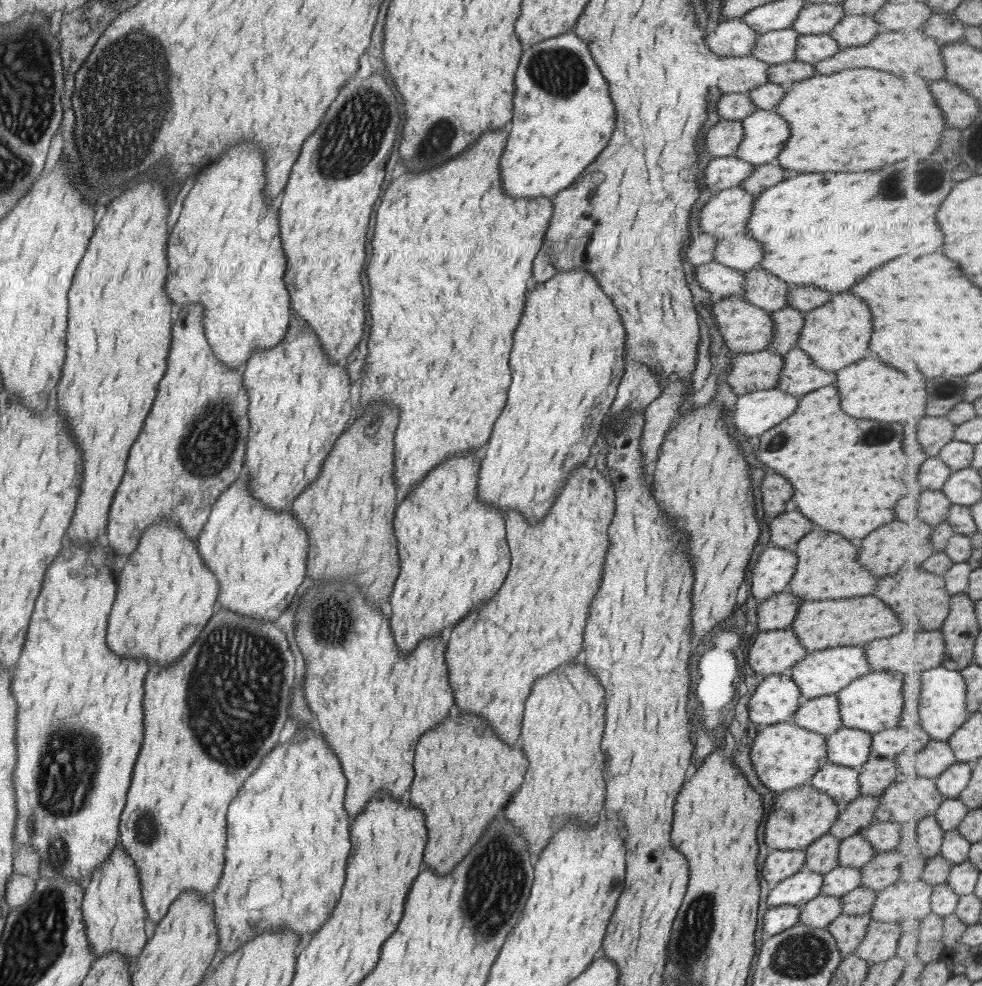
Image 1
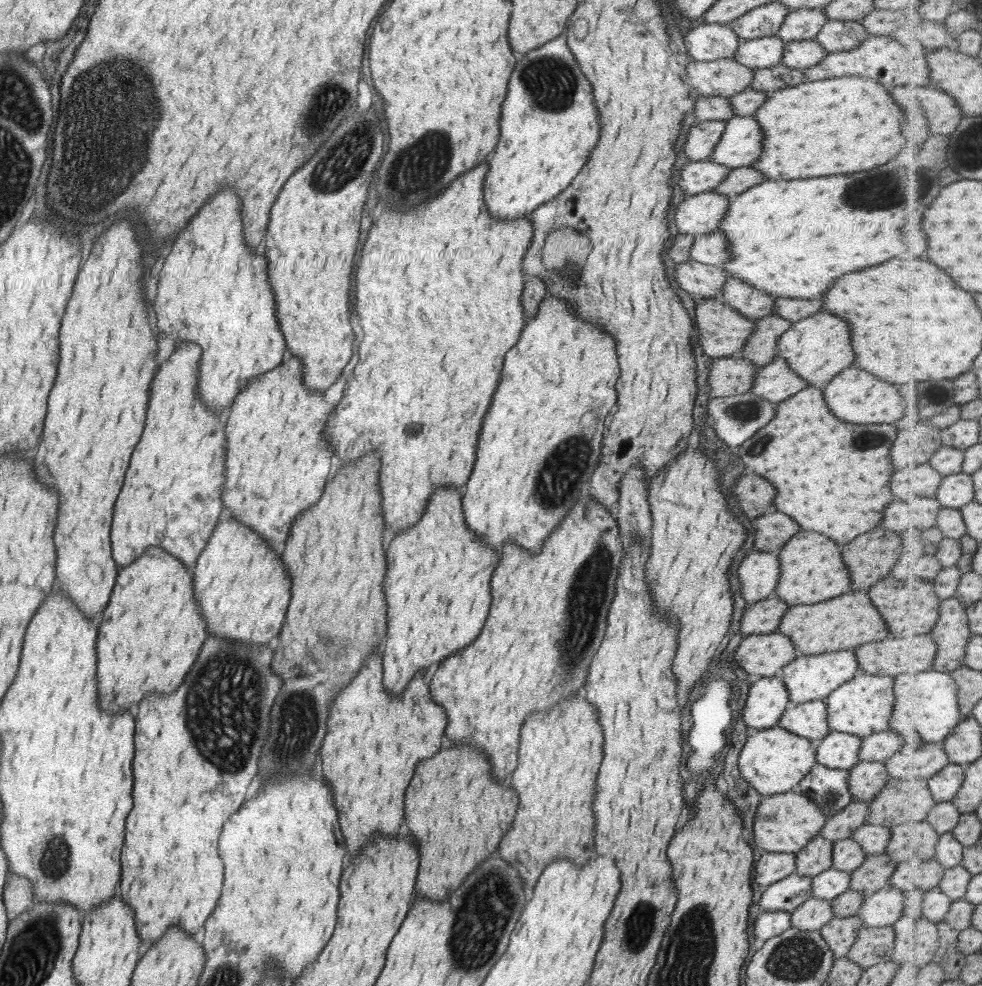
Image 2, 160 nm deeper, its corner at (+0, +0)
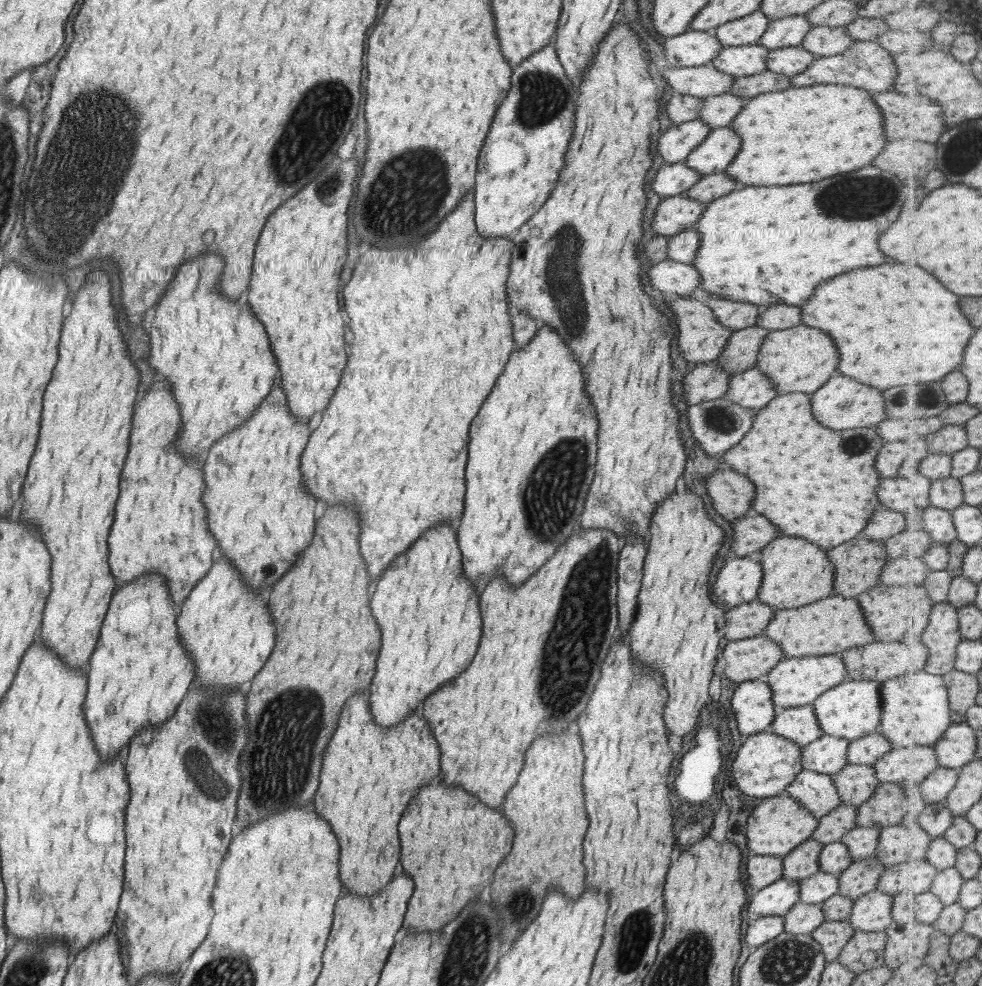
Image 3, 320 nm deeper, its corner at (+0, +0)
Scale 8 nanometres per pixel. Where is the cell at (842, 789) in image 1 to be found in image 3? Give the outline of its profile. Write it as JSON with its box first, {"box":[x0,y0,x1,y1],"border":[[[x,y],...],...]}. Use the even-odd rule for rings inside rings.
{"box":[784,770,841,819],"border":[[[812,770],[799,771],[785,787],[784,795],[798,802],[815,819],[823,818],[841,804],[830,775]]]}

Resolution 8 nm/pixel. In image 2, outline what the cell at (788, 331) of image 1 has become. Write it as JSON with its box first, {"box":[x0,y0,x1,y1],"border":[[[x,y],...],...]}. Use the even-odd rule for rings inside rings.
{"box":[736,314,790,367],"border":[[[773,314],[757,319],[754,321],[755,330],[747,338],[743,350],[736,355],[737,358],[751,361],[757,367],[771,363],[776,357],[777,338],[787,330],[790,324],[788,320]]]}

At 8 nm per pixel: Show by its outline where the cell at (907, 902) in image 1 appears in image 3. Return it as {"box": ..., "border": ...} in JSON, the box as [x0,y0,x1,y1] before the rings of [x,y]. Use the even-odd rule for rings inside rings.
{"box":[847,890,894,932],"border":[[[873,890],[852,901],[847,921],[854,931],[877,932],[892,921],[891,905],[894,896]]]}

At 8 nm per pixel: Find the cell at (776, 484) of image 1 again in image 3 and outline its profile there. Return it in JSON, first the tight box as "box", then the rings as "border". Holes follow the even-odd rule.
{"box":[704,469,753,521],"border":[[[717,469],[704,481],[706,495],[712,500],[713,510],[721,518],[731,521],[749,510],[753,484],[745,476],[731,470]]]}

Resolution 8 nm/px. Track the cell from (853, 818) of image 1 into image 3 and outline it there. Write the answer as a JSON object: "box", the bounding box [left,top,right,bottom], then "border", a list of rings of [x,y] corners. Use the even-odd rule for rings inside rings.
{"box":[810,804,857,845],"border":[[[840,804],[823,818],[817,819],[817,827],[810,838],[821,845],[838,842],[841,836],[857,826],[855,816],[856,807]]]}

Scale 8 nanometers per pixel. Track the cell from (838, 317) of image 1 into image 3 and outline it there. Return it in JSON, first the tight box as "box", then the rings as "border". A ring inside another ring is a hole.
{"box":[755,323,837,394],"border":[[[800,323],[786,330],[769,331],[765,335],[759,352],[755,368],[768,378],[779,394],[802,393],[814,394],[820,386],[832,375],[837,373],[837,350],[829,336],[821,330],[809,328]]]}

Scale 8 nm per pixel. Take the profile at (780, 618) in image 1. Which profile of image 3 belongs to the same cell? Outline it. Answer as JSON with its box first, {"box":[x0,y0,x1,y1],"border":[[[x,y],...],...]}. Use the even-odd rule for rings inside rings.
{"box":[724,600,771,641],"border":[[[757,600],[725,609],[724,637],[735,641],[762,635],[771,620],[771,612],[771,606]]]}

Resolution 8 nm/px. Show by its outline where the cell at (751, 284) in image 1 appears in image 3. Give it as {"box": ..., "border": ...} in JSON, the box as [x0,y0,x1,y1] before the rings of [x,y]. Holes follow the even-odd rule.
{"box":[691,289,761,331],"border":[[[702,289],[695,292],[691,298],[702,302],[711,309],[715,320],[726,326],[729,331],[737,331],[753,326],[761,308],[749,302],[739,302],[738,300],[725,300],[714,294],[703,292]]]}

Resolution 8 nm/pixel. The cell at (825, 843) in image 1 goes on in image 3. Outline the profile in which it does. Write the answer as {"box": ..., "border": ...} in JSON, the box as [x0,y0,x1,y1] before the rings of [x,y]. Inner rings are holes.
{"box":[782,838,823,882],"border":[[[809,838],[783,856],[782,878],[795,880],[797,882],[816,874],[818,870],[819,854],[823,845]]]}

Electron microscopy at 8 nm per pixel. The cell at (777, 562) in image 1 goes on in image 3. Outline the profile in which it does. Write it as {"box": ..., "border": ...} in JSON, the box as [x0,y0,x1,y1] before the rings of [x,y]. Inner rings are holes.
{"box":[712,556,761,609],"border":[[[755,556],[726,558],[715,576],[712,593],[729,609],[756,600],[761,584],[761,565]]]}

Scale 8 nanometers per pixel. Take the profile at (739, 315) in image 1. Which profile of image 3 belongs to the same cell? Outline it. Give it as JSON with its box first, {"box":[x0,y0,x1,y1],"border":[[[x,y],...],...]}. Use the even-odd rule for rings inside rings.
{"box":[667,298,733,364],"border":[[[669,298],[667,306],[671,310],[671,320],[677,328],[675,340],[677,340],[677,350],[681,359],[687,363],[701,364],[713,361],[723,352],[727,338],[731,338],[733,331],[729,331],[726,326],[721,326],[708,306],[693,298]]]}

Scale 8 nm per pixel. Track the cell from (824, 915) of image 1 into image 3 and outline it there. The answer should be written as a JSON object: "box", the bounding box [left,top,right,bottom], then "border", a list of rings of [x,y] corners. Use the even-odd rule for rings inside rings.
{"box":[782,901,824,935],"border":[[[801,901],[795,902],[782,917],[783,932],[787,934],[809,935],[824,921],[819,904],[807,904]]]}

